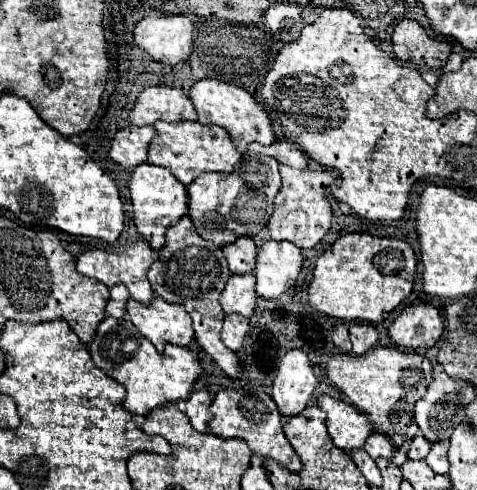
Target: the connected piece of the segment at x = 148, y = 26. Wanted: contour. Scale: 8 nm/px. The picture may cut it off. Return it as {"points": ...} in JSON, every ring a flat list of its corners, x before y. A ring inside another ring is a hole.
{"points":[[188,16,144,18,134,30,134,40,156,62,178,64,192,54,192,28]]}

